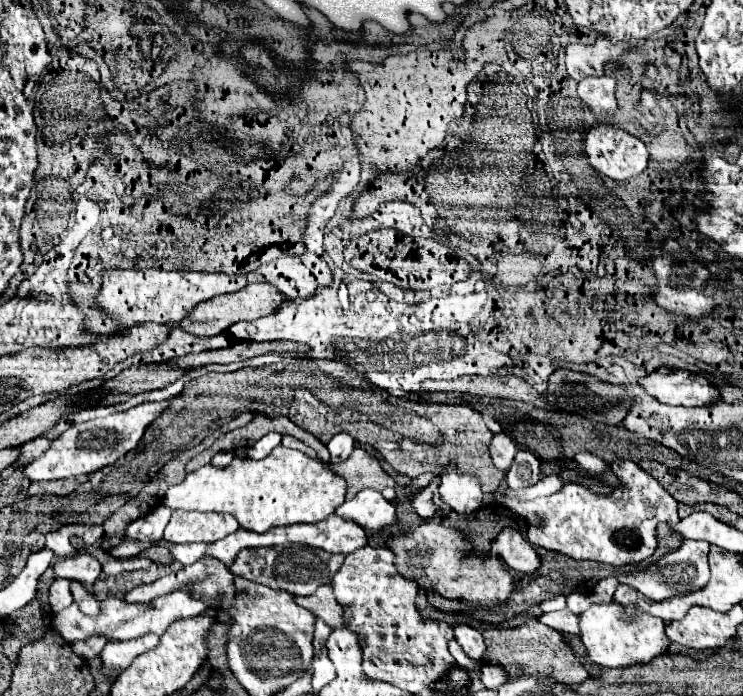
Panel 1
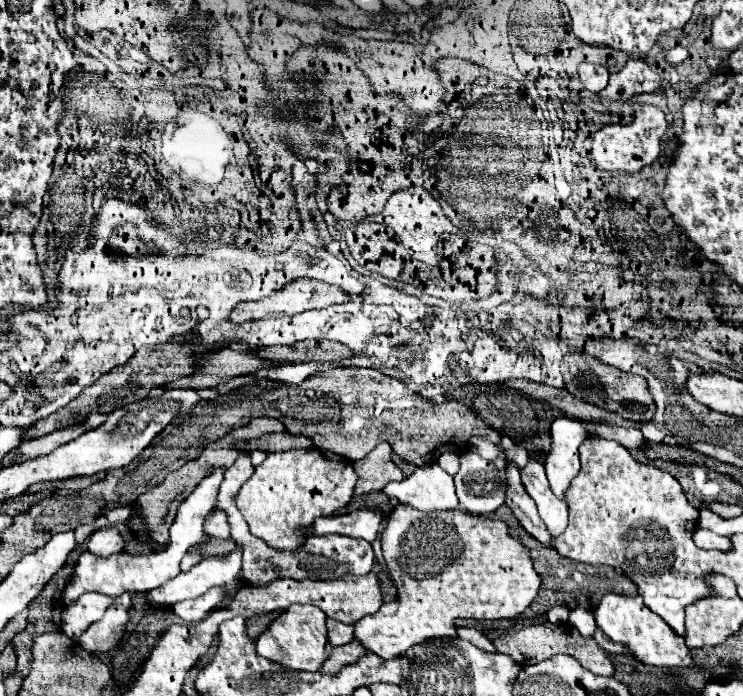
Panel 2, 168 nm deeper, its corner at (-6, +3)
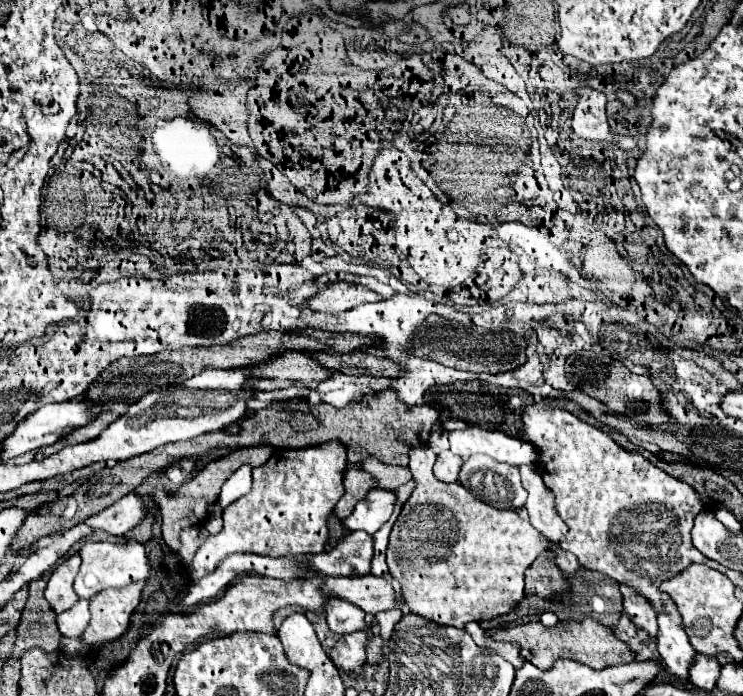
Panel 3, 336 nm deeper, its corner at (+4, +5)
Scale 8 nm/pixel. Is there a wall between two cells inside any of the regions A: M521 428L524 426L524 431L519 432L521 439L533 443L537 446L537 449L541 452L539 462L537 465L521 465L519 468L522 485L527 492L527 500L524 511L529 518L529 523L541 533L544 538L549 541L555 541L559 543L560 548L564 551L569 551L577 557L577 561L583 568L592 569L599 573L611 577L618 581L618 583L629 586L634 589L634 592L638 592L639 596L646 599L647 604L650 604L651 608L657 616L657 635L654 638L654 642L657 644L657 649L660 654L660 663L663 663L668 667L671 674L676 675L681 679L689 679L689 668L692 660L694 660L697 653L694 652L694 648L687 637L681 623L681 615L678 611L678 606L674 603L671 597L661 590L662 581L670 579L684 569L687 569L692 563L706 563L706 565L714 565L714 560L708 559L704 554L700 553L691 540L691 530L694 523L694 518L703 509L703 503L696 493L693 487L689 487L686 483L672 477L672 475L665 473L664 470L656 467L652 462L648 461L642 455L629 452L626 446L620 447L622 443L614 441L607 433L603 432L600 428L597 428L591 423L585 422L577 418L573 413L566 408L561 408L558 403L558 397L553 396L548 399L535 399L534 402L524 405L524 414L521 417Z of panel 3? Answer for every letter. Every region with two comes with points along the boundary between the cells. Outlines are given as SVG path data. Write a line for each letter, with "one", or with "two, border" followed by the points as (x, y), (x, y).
A: two, border (536, 465), (543, 483), (553, 494), (556, 512), (566, 526), (566, 531), (558, 542)

